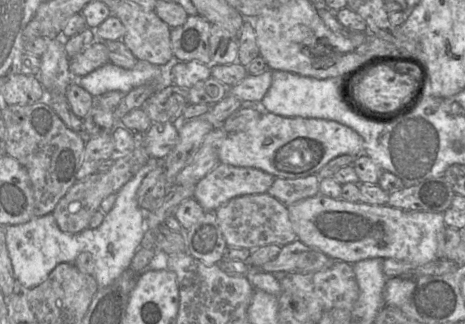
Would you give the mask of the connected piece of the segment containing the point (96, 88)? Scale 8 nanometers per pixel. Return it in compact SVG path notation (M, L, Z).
M138 60L132 69L124 69L108 62L81 78L75 78L74 81L93 97L109 91L118 91L125 95L148 82L155 82L157 90L174 85L168 79L168 67L144 60Z

